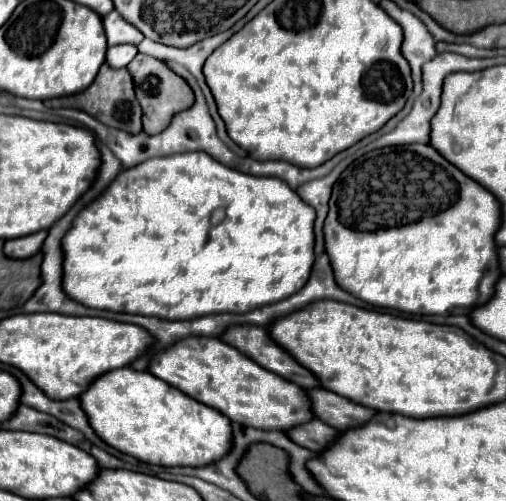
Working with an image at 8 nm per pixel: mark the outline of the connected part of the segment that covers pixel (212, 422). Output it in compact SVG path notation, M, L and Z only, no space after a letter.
M129 367L111 371L111 375L95 379L81 401L83 411L87 411L91 419L91 427L105 443L145 463L163 467L205 467L221 461L233 447L233 427L223 413L197 403L151 373L133 371Z

